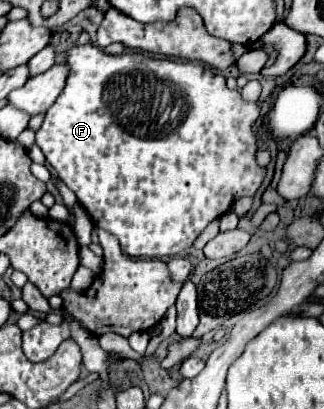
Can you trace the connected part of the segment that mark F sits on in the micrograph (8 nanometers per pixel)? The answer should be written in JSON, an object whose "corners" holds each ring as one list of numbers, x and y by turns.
{"corners":[[71,45,65,51,65,65,71,69,71,75,67,77,67,83,57,97,57,101,51,105,51,109,45,115,45,121,41,129,37,131,35,143,45,153,47,163,57,171,57,175,65,181,65,185,77,195,77,201,89,211,91,219,95,221,95,227,109,231,115,235,121,243,121,249,125,255,131,257,163,257,163,255,177,255,185,249,189,249,195,241,195,237,217,217,221,215,235,199,239,197,253,197,253,193,259,189,265,169,257,165,255,151,257,151,257,139,253,133,253,123,259,117,259,105,257,103,245,103,239,95,239,91,231,91,225,85,225,77,217,75,213,69,207,69,197,63,179,63,173,59,151,59,139,51,135,53,123,53,123,55,109,55,97,45]]}

